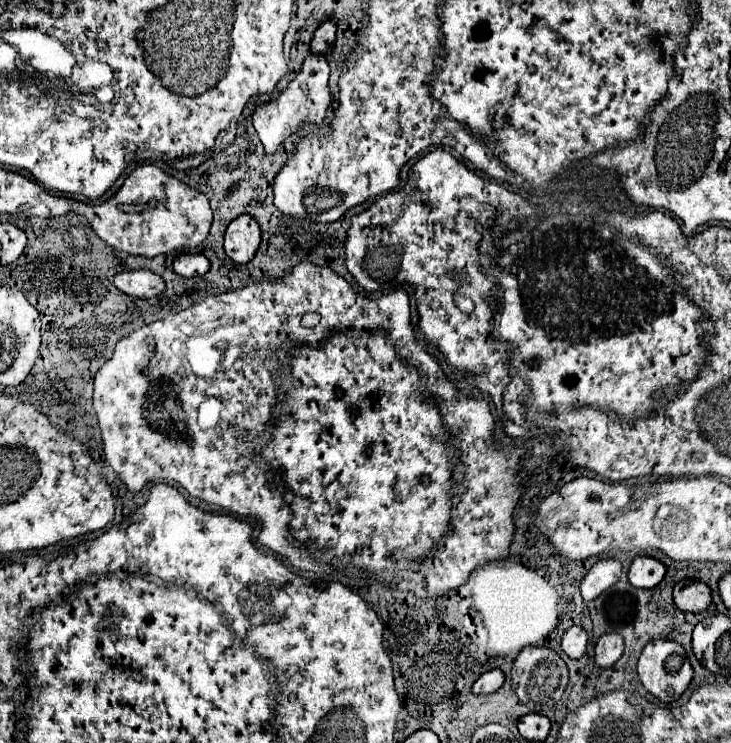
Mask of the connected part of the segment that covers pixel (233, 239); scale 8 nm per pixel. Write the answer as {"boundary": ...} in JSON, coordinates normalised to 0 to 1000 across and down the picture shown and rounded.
{"boundary":[[[331,288],[323,296],[315,299],[312,310],[309,310],[309,323],[306,323],[306,336],[309,342],[328,355],[337,355],[347,347],[353,331],[356,331],[356,304],[353,299],[339,291]]]}

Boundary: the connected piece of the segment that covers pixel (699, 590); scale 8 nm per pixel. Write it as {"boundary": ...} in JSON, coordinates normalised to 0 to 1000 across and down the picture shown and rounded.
{"boundary":[[[933,781],[922,789],[922,813],[933,824],[963,824],[971,816],[971,791],[958,781]]]}

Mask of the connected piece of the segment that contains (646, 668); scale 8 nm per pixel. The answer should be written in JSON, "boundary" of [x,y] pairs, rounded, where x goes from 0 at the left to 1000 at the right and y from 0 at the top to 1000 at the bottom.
{"boundary":[[[892,861],[881,869],[876,886],[873,886],[873,910],[881,926],[895,934],[906,945],[922,945],[930,939],[930,934],[941,926],[947,915],[947,894],[938,883],[938,875],[933,867],[922,861]]]}

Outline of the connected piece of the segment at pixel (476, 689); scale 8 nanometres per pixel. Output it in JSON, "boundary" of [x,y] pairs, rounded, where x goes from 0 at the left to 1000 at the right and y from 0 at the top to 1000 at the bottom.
{"boundary":[[[676,899],[676,902],[659,907],[659,910],[648,918],[646,931],[648,931],[648,934],[673,934],[673,931],[679,931],[687,921],[689,921],[689,904],[687,904],[684,899]]]}

